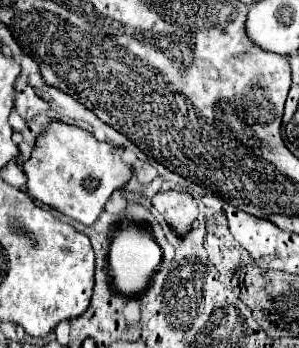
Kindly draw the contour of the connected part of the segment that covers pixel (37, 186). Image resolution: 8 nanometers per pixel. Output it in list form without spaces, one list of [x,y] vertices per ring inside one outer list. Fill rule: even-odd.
[[[51,119],[49,125],[45,127],[45,131],[37,137],[33,153],[25,161],[23,169],[25,169],[25,175],[27,175],[27,193],[33,199],[37,199],[43,205],[53,207],[59,213],[63,213],[63,215],[67,215],[75,221],[81,221],[85,225],[91,225],[99,217],[99,213],[103,211],[105,201],[111,197],[111,193],[115,189],[121,189],[133,177],[131,165],[123,161],[123,149],[121,147],[115,147],[109,141],[99,143],[93,135],[89,135],[89,131],[85,131],[81,127],[61,123],[57,119]]]

